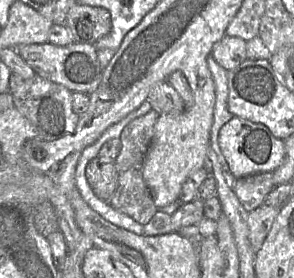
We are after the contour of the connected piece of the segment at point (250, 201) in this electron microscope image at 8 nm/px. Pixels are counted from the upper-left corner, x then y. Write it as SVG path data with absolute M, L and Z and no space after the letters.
M272 172L236 178L234 182L235 193L248 212L261 206L275 187Z

